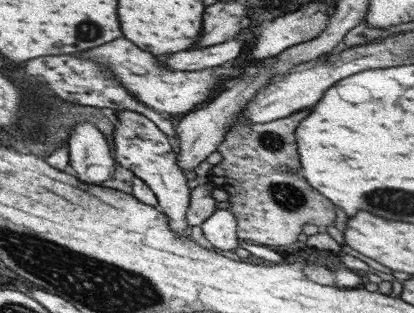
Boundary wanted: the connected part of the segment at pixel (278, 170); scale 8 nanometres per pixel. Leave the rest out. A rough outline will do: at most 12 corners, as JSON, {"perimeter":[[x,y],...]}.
{"perimeter":[[307,110],[217,145],[206,180],[229,196],[239,241],[296,242],[333,225],[303,180],[293,130]]}

